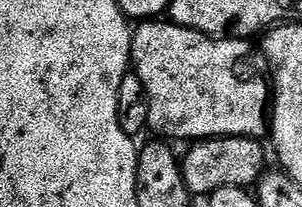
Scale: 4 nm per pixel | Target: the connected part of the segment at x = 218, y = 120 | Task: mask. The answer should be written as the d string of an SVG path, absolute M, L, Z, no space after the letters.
M170 20L141 21L132 32L131 69L138 80L142 80L142 88L146 88L150 104L148 130L164 140L230 136L263 139L263 134L265 137L270 130L270 82L261 63L252 59L252 44L242 38L213 36L185 26L175 26Z

